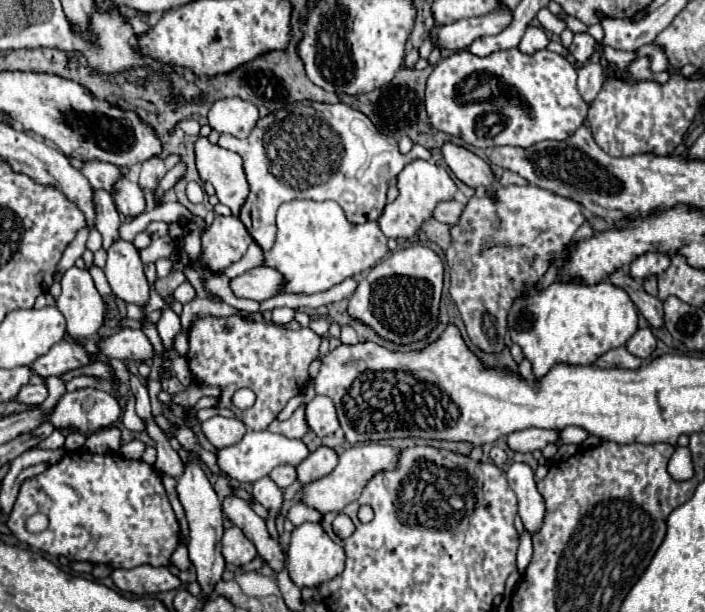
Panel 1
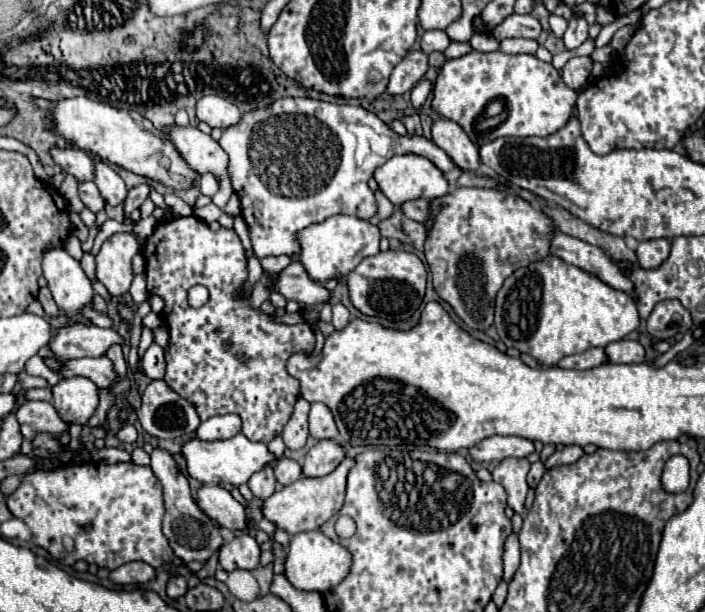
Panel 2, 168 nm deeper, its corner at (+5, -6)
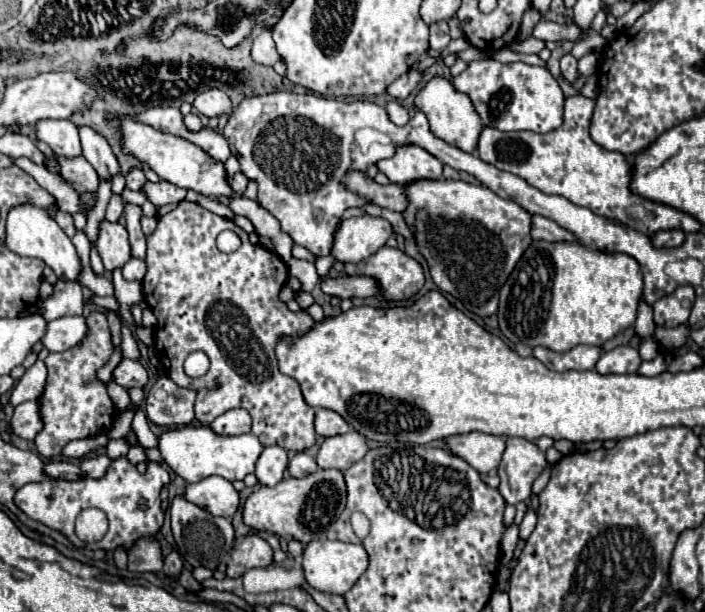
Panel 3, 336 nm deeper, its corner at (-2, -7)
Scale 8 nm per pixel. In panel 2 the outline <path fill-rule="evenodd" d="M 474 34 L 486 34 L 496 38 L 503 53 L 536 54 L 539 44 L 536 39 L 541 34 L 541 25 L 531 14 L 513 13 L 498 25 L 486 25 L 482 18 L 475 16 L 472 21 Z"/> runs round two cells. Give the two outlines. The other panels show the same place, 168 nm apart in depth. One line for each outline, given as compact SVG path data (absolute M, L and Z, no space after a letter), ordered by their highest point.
M513 13L505 17L498 25L486 25L482 18L475 16L472 21L472 29L474 34L486 34L491 38L499 41L508 38L528 38L538 39L541 34L541 25L537 19L531 14Z
M508 38L499 41L503 53L516 54L536 54L539 44L534 39L528 38Z

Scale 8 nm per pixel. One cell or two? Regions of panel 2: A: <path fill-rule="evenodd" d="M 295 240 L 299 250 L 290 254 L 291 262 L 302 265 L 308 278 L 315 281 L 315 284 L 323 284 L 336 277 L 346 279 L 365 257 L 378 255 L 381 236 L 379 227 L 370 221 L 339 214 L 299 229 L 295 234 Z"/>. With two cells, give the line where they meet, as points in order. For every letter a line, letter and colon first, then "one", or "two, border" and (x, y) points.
A: one

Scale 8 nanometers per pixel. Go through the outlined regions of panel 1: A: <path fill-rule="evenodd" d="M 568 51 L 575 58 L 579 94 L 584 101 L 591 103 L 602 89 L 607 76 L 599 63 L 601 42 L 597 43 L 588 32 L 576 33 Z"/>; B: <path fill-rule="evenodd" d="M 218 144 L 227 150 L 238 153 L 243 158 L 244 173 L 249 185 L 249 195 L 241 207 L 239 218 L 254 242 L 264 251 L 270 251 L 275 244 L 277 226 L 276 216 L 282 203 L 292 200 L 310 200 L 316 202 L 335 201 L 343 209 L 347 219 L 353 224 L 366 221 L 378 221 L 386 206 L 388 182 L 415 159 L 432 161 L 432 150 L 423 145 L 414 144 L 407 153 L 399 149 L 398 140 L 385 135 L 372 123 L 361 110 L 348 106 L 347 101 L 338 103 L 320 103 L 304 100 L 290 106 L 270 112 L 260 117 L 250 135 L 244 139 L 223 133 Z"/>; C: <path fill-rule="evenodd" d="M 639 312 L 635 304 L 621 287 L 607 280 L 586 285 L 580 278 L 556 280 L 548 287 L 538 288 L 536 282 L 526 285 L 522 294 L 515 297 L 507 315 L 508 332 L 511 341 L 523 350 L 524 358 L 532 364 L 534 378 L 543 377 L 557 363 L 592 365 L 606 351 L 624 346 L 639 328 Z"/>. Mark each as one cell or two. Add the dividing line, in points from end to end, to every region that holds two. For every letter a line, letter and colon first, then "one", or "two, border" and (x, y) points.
A: two, border (596, 42), (590, 57), (581, 66), (576, 68)
B: one
C: one

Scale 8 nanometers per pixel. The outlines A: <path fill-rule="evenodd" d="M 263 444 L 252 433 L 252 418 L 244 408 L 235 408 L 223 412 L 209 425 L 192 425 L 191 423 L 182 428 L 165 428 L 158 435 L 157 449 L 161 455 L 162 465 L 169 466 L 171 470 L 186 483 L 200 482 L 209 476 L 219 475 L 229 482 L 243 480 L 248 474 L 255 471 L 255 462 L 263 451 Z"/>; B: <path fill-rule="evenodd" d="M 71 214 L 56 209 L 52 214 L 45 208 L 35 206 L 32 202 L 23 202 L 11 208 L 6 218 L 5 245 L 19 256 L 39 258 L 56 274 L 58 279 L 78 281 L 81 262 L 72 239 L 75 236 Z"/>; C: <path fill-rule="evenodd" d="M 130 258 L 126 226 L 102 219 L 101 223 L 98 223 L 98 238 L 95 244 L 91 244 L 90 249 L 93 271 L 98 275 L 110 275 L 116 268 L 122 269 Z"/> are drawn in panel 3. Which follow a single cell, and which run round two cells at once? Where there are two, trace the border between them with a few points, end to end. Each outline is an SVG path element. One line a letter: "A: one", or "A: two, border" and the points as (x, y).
A: two, border (208, 426), (222, 435), (251, 433)
B: two, border (53, 214), (56, 223), (72, 238)
C: two, border (95, 244), (100, 259), (107, 273)

